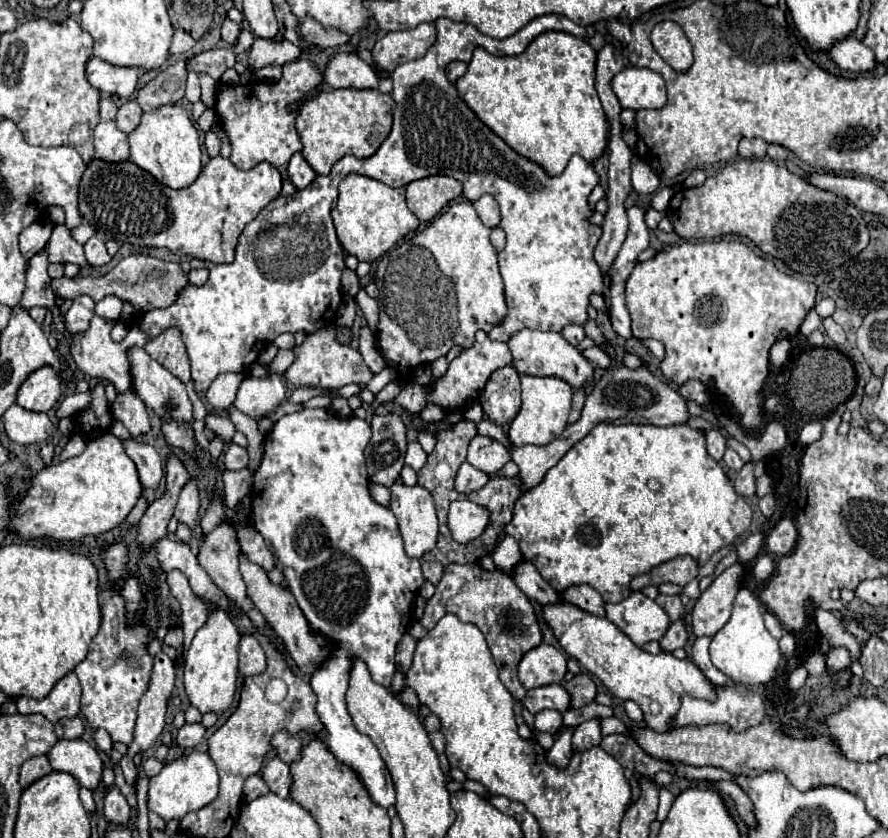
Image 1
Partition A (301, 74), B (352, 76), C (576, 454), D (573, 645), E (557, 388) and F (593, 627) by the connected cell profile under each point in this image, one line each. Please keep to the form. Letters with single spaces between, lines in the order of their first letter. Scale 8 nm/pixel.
A
B
C
D F
E

